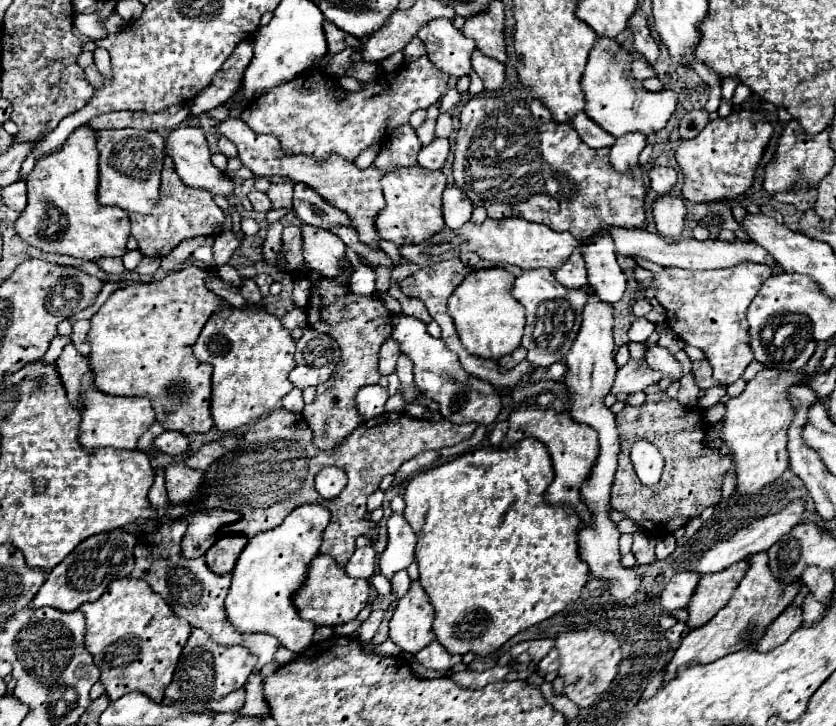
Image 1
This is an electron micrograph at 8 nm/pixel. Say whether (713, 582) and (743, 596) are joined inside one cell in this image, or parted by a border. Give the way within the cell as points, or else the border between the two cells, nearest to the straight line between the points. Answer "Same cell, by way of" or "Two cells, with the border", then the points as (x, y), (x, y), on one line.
Two cells, with the border (690, 628), (695, 629), (704, 625), (704, 623), (708, 623), (730, 600), (738, 583), (746, 575), (749, 567), (749, 558)

